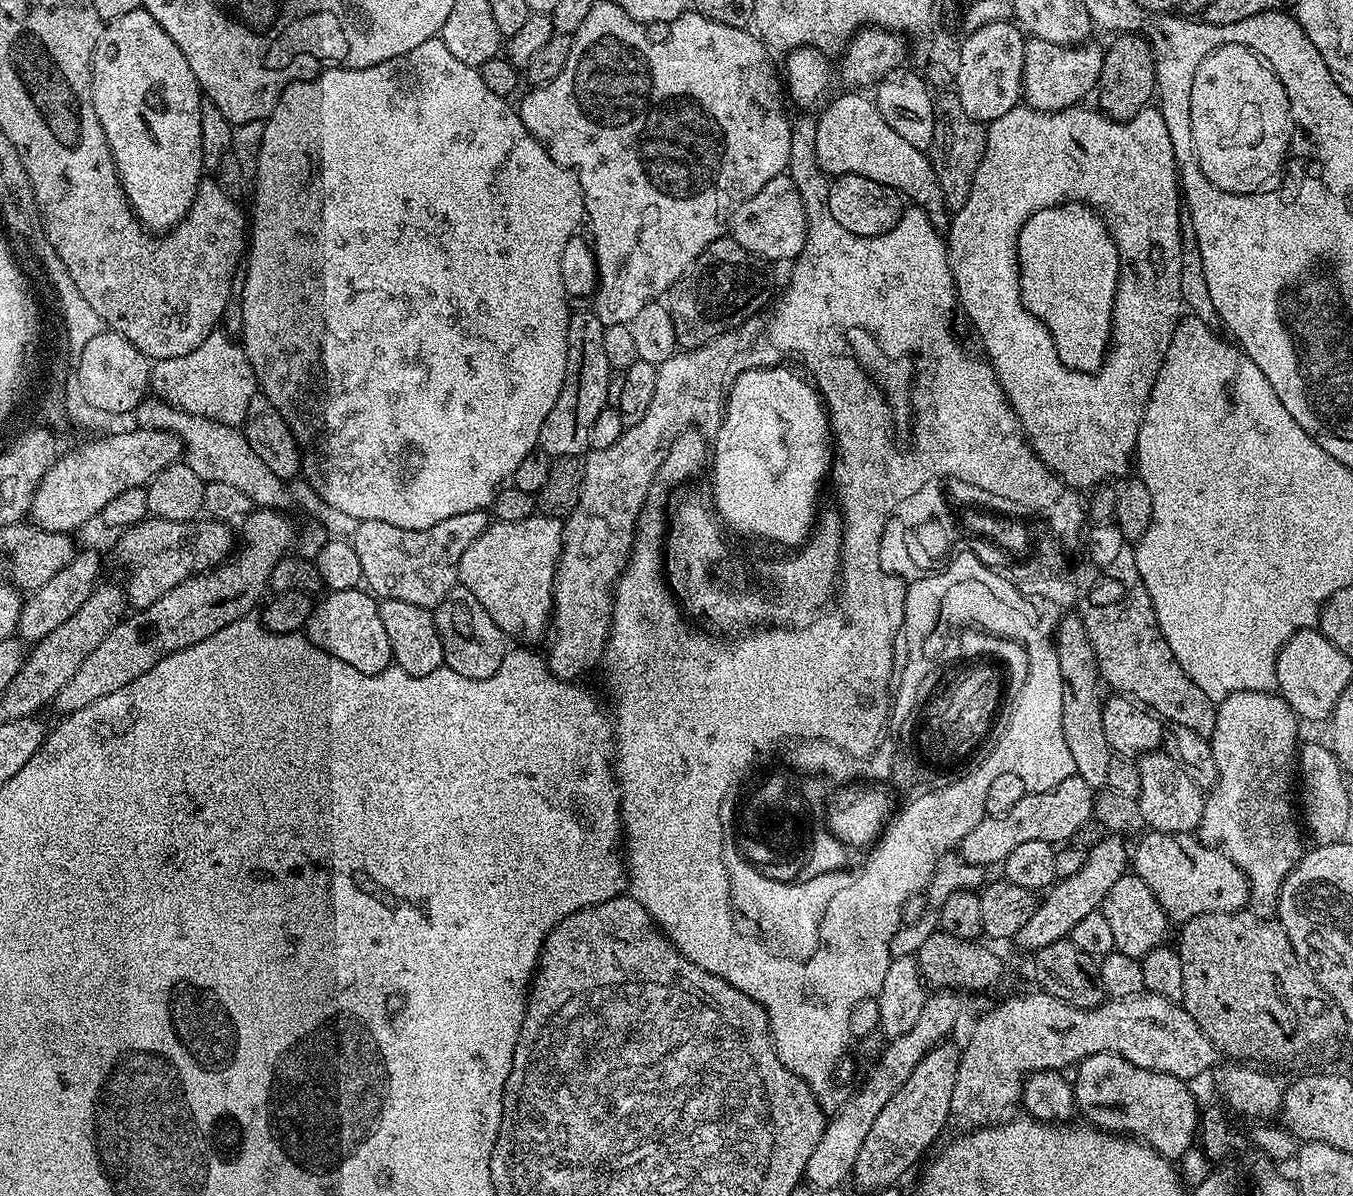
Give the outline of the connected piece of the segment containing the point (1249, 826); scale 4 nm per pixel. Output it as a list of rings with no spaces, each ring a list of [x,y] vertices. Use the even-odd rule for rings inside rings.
[[[1275,691],[1235,692],[1219,701],[1210,737],[1214,762],[1217,763],[1217,782],[1204,797],[1198,836],[1209,846],[1219,846],[1234,862],[1234,866],[1244,871],[1251,903],[1261,904],[1256,905],[1261,909],[1271,909],[1275,905],[1280,897],[1280,883],[1287,878],[1290,870],[1296,868],[1296,863],[1306,851],[1306,844],[1300,841],[1302,828],[1298,823],[1298,812],[1292,809],[1294,785],[1298,780],[1296,739],[1300,736],[1299,726],[1296,713]]]

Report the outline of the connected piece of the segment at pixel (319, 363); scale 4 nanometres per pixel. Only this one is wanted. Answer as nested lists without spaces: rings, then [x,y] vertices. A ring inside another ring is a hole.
[[[437,38],[422,42],[422,46],[414,46],[414,50],[410,50],[408,60],[390,58],[382,62],[382,65],[384,68],[370,66],[372,72],[365,72],[363,68],[325,68],[319,76],[313,76],[311,80],[296,80],[288,85],[288,89],[280,96],[276,109],[264,121],[262,150],[258,154],[258,170],[254,181],[256,205],[253,206],[252,212],[250,208],[250,243],[246,248],[246,267],[242,272],[244,289],[241,292],[239,289],[238,292],[244,327],[242,347],[256,375],[259,391],[276,407],[278,414],[283,416],[297,444],[300,445],[303,478],[308,480],[321,498],[335,509],[342,510],[360,521],[377,520],[390,522],[390,526],[402,526],[402,530],[426,530],[430,526],[438,526],[442,518],[454,518],[454,514],[470,514],[491,509],[498,489],[505,482],[511,481],[522,458],[526,458],[526,454],[530,454],[540,443],[542,422],[546,422],[546,414],[554,410],[554,402],[558,402],[558,394],[562,394],[566,378],[570,298],[562,286],[562,250],[566,250],[566,242],[570,242],[570,238],[577,235],[579,228],[576,227],[585,219],[584,195],[579,175],[573,169],[564,168],[554,162],[548,151],[532,137],[530,130],[526,130],[519,111],[513,105],[511,108],[505,97],[488,89],[477,69],[466,66],[466,62],[458,62],[458,58],[454,58],[454,54],[446,50],[443,40]],[[388,72],[404,72],[404,76],[412,76],[412,88],[408,88],[408,84],[384,84],[384,80],[388,80]]]

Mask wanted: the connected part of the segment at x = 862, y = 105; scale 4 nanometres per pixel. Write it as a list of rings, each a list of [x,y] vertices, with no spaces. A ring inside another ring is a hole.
[[[848,90],[845,96],[838,97],[816,124],[816,160],[821,170],[829,172],[832,178],[858,174],[862,178],[882,182],[900,193],[901,197],[921,204],[933,225],[947,225],[950,216],[944,207],[942,190],[931,159],[921,149],[910,146],[902,134],[897,134],[869,97],[867,100],[856,92],[859,91]]]

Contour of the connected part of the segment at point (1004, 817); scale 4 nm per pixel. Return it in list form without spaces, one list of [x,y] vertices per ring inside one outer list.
[[[1075,775],[1066,778],[1050,792],[1029,792],[1016,800],[1001,816],[988,814],[958,845],[958,854],[966,862],[988,870],[991,864],[1003,865],[1010,850],[1022,846],[1022,842],[1046,842],[1053,846],[1063,845],[1075,832],[1084,828],[1084,823],[1092,820],[1094,789],[1084,779]]]

